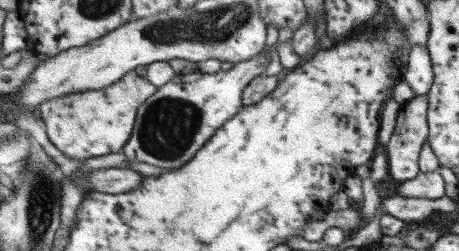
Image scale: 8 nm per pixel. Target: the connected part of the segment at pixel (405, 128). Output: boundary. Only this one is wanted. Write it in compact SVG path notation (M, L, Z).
M425 94L415 96L413 99L407 101L400 111L393 137L386 148L389 174L395 180L401 182L409 181L422 172L420 170L421 152L424 151L424 145L428 141L430 134L428 124L429 108L430 95Z

